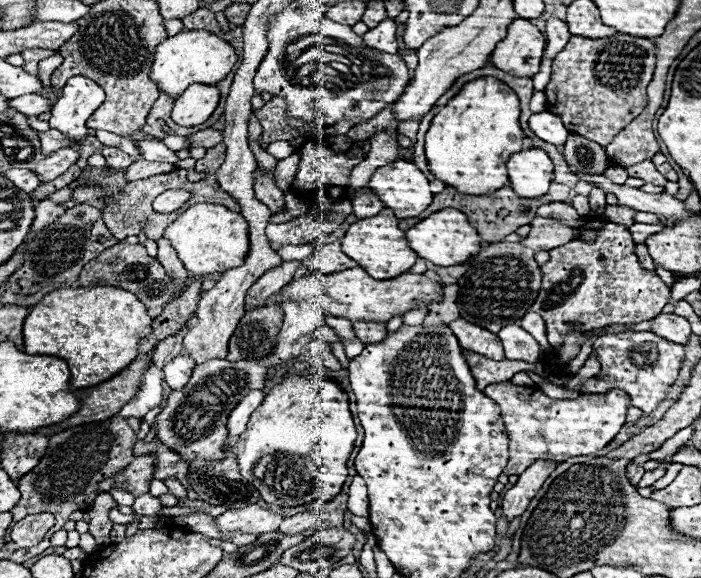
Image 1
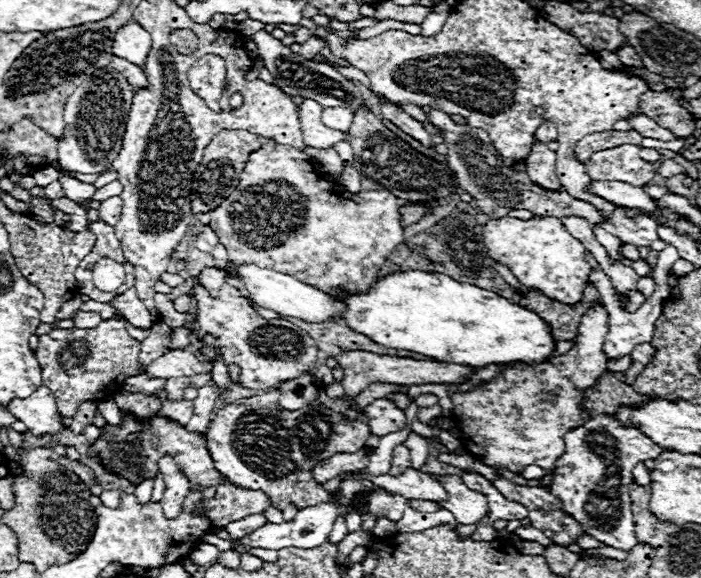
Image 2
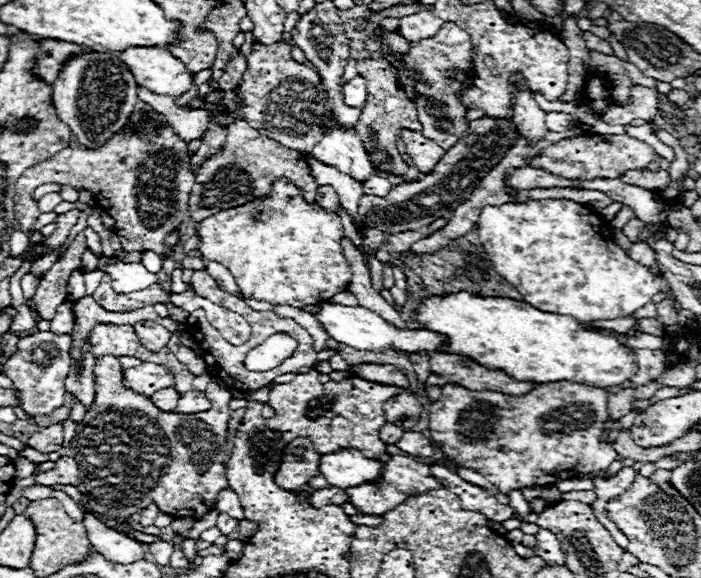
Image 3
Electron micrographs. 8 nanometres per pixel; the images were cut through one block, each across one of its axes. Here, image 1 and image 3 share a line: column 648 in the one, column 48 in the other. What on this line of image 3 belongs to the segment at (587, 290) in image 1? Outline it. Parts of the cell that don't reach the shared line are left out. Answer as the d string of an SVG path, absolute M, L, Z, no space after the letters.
M80 232L74 242L70 244L66 256L56 262L42 278L38 284L38 290L34 294L34 302L38 306L38 312L42 320L52 320L56 308L66 302L66 282L72 274L72 270L80 268L82 264L82 254L86 250L86 238Z

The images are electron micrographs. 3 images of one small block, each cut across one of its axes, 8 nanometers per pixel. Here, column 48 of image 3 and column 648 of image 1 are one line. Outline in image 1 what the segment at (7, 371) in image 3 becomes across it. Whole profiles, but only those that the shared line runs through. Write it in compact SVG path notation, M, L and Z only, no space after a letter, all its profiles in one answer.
M652 332L604 334L594 340L592 354L598 356L600 374L582 384L582 394L606 394L620 388L630 396L630 406L636 406L646 414L664 400L684 360L684 348L680 344L664 340Z

